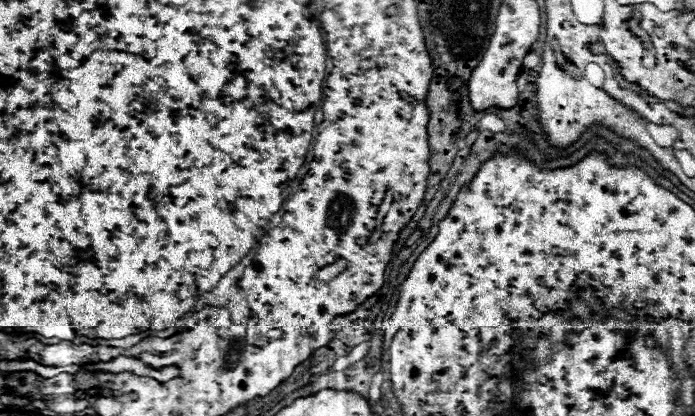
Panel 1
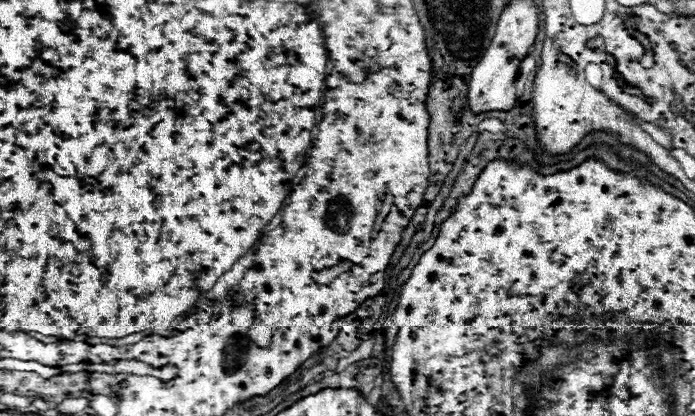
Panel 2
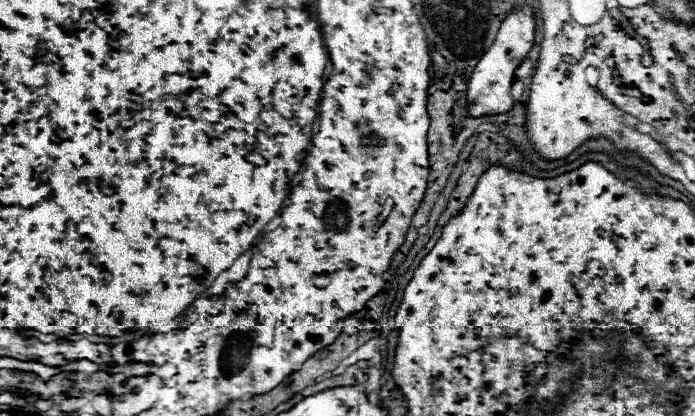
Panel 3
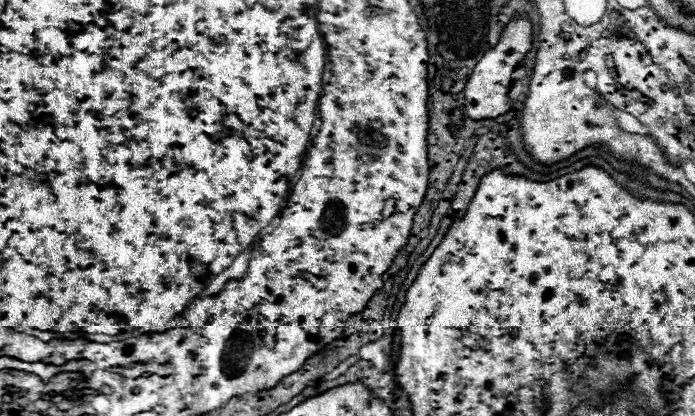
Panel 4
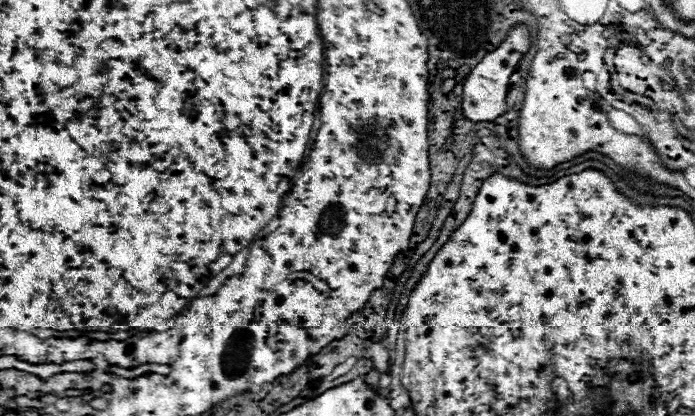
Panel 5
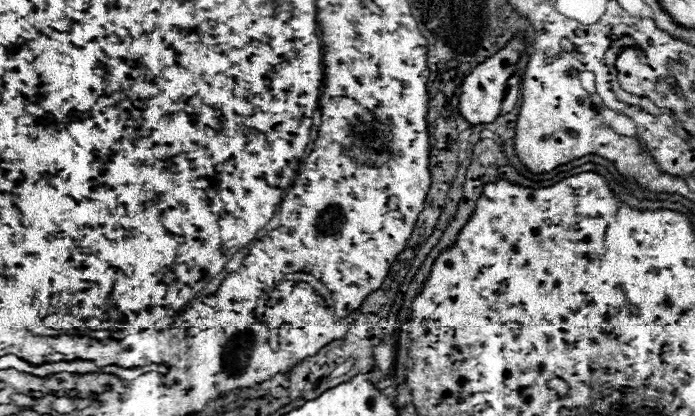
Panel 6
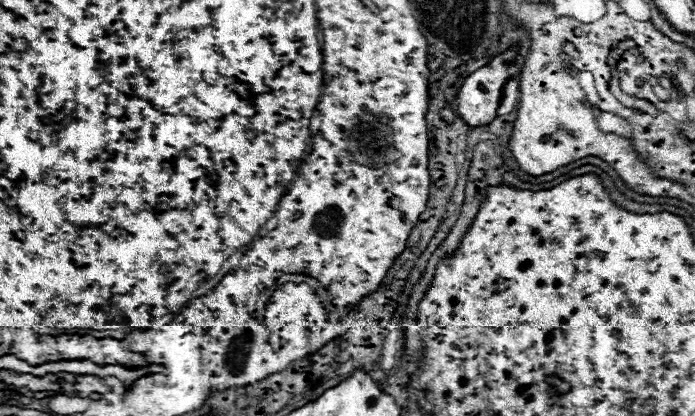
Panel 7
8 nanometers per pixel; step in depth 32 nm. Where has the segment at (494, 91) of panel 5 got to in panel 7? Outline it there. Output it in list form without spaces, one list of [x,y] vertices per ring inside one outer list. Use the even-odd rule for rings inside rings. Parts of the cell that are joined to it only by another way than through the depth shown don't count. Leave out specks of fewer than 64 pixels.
[[[508,50],[464,80],[458,92],[458,116],[470,128],[490,124],[496,118],[504,84],[512,76],[512,64],[504,62],[512,60],[514,50]]]

